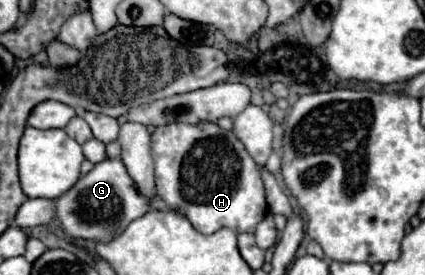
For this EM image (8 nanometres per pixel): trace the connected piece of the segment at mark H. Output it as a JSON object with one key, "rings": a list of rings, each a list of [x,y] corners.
{"rings":[[[169,123],[165,127],[157,127],[153,137],[153,159],[155,159],[155,185],[157,195],[177,213],[185,215],[189,223],[201,233],[215,233],[221,227],[229,227],[235,233],[253,233],[257,223],[267,213],[265,189],[259,175],[259,165],[249,159],[243,143],[233,135],[233,131],[225,131],[215,123]]]}

